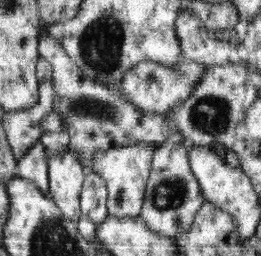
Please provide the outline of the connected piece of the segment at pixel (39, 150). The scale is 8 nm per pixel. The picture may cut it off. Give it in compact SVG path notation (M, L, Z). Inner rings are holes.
M39 141L34 144L27 154L17 161L17 176L36 185L45 195L49 193L48 184L48 154L46 148Z

